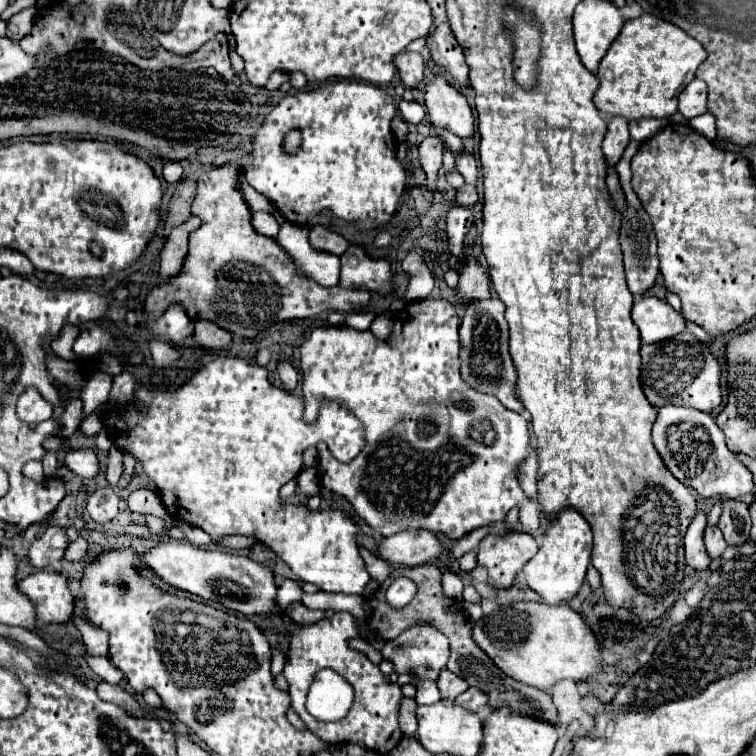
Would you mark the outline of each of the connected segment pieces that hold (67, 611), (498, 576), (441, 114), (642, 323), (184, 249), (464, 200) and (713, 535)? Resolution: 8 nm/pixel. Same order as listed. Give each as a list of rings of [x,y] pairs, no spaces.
[[[34,572],[18,582],[22,594],[34,604],[36,618],[61,624],[72,618],[75,598],[60,572]]]
[[[508,532],[504,536],[488,534],[478,546],[478,564],[488,570],[490,584],[510,586],[536,550],[538,544],[528,532]]]
[[[432,76],[426,86],[424,100],[432,126],[448,130],[462,140],[474,136],[474,116],[468,100],[450,86],[444,76]]]
[[[644,296],[636,300],[632,306],[632,320],[638,326],[644,344],[672,338],[686,328],[684,316],[656,296]]]
[[[191,216],[190,220],[182,226],[175,227],[170,236],[168,236],[168,242],[164,244],[162,248],[162,264],[160,264],[160,280],[164,278],[174,278],[176,274],[180,274],[182,270],[182,264],[188,256],[188,232],[198,228],[198,217]]]
[[[464,184],[464,186],[458,190],[456,202],[458,202],[460,206],[468,206],[468,208],[474,206],[474,204],[478,202],[478,190],[472,188],[472,186],[468,186],[468,184]]]
[[[708,526],[706,528],[706,532],[704,532],[704,544],[706,544],[706,550],[708,550],[710,558],[720,558],[722,552],[726,550],[726,546],[728,546],[718,526]]]

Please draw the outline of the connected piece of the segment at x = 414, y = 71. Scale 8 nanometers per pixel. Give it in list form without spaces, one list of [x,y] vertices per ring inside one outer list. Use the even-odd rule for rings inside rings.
[[[400,52],[394,56],[394,64],[398,68],[400,80],[406,86],[418,86],[424,78],[424,58],[418,52]]]

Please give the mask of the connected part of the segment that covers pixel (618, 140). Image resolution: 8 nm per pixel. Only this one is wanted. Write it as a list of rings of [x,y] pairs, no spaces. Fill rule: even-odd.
[[[610,118],[608,120],[608,134],[604,138],[604,156],[610,166],[616,166],[620,160],[624,148],[630,142],[630,132],[628,132],[628,120],[624,118]]]

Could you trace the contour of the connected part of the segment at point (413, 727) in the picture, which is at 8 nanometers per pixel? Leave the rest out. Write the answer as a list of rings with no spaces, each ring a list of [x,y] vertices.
[[[402,698],[402,712],[400,712],[400,728],[408,736],[416,736],[418,722],[416,722],[416,700],[414,698]]]

